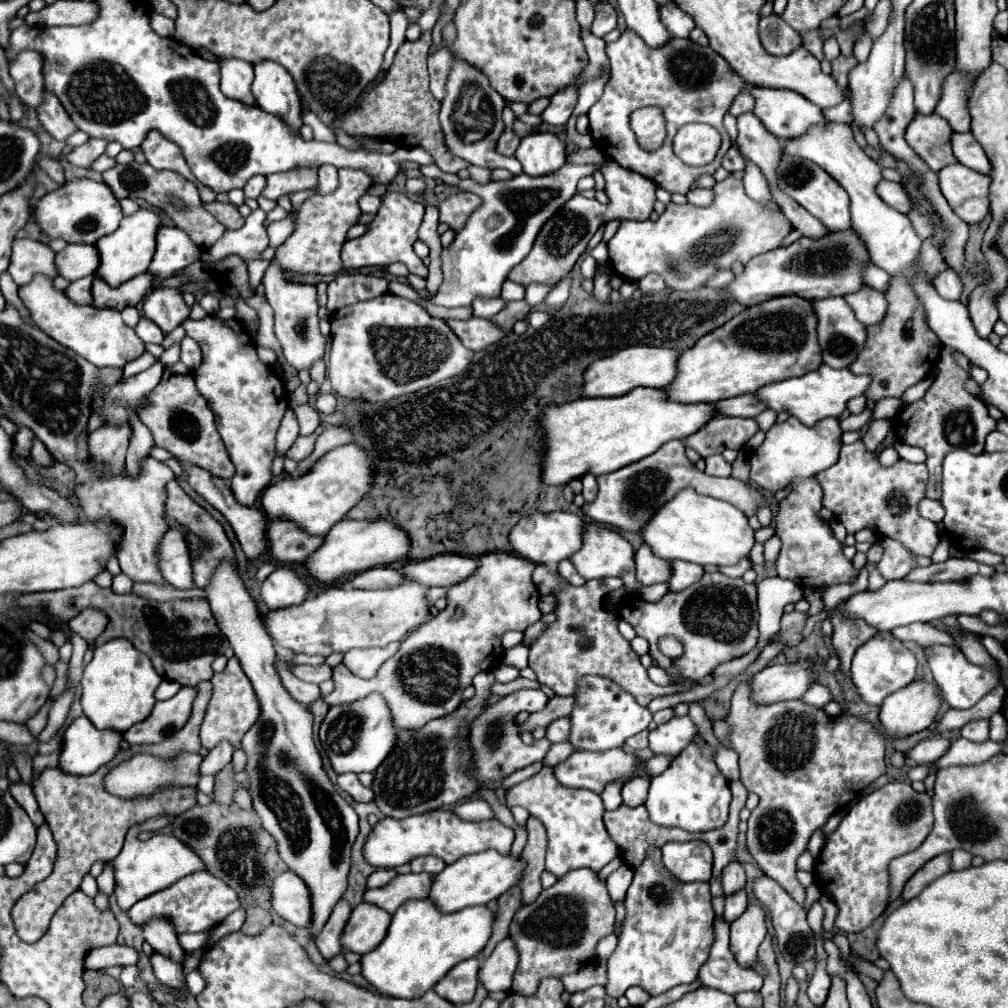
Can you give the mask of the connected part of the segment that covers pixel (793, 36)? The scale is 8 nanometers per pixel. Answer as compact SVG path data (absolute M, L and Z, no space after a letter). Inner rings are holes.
M776 14L760 19L760 42L772 56L786 56L802 46L800 34Z

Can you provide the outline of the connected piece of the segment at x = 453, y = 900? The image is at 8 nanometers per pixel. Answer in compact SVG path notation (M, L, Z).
M496 850L470 854L450 866L446 866L444 872L432 876L428 898L444 914L458 912L468 906L484 906L484 904L492 902L494 898L498 898L500 894L504 894L508 888L512 888L520 880L522 868L524 868L524 864L518 858L502 856Z

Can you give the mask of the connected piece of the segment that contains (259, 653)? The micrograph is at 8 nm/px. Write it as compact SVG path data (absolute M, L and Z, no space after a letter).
M220 560L204 592L208 592L206 600L216 616L220 632L228 638L260 700L262 714L242 738L242 750L248 756L246 774L254 810L262 826L274 836L278 856L304 880L304 884L308 884L312 896L310 934L316 936L346 892L352 860L350 852L358 836L358 814L338 794L322 768L322 756L312 734L312 714L302 704L296 704L280 684L280 676L274 668L276 650L272 638L266 634L258 608L236 566L230 560Z

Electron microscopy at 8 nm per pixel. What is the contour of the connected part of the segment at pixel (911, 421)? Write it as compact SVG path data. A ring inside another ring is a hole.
M944 346L940 360L938 360L938 376L924 394L924 398L916 400L914 404L904 406L898 416L894 418L894 432L898 440L920 446L926 452L926 466L930 470L930 480L926 488L926 498L940 500L940 476L942 476L942 462L944 456L956 448L964 448L972 454L984 452L984 440L994 430L996 420L990 418L988 408L972 394L964 390L964 380L968 378L968 372L962 370L956 362L958 352L950 346Z

